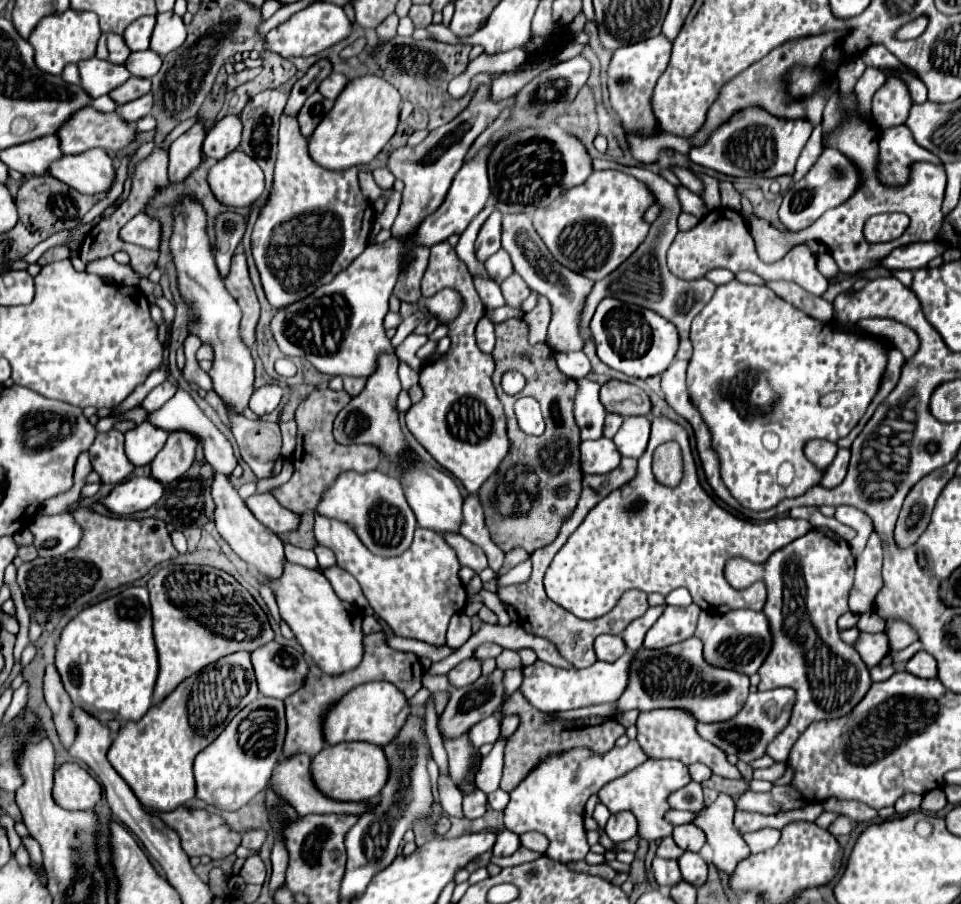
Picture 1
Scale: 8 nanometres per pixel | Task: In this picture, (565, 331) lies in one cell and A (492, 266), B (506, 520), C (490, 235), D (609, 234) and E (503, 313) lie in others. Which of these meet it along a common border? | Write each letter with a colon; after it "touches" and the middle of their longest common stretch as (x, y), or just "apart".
A: touches (509, 258)
B: touches (549, 347)
C: touches (500, 231)
D: touches (554, 257)
E: apart

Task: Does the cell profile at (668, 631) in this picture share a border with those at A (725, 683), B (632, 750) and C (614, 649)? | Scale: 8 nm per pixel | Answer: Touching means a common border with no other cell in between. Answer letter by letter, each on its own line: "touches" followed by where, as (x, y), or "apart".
A: touches (668, 645)
B: apart
C: apart

